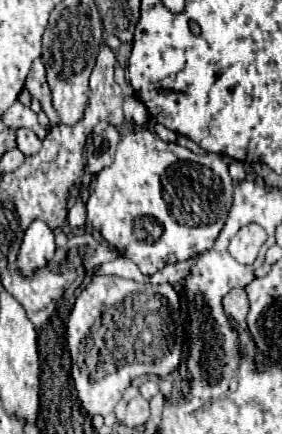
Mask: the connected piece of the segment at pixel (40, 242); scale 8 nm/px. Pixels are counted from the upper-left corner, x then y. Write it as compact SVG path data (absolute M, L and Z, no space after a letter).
M37 219L25 231L21 251L17 257L17 267L23 275L29 275L37 267L45 267L45 263L53 259L53 253L55 253L55 233L45 221Z

